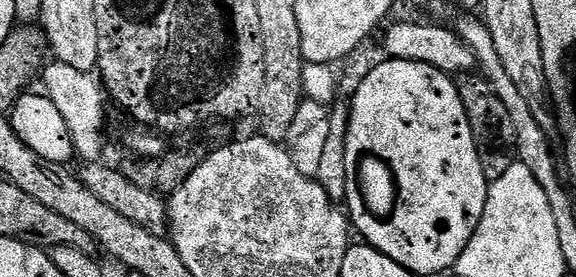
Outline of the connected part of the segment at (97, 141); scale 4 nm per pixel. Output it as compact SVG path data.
M53 61L42 71L43 93L58 108L66 128L70 128L72 149L84 162L99 162L104 158L104 102L106 91L92 74L78 72L68 64Z

